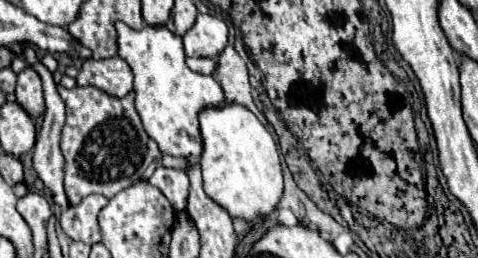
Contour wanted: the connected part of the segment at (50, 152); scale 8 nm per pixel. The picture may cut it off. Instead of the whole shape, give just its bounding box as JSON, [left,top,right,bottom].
[24,49,70,209]

